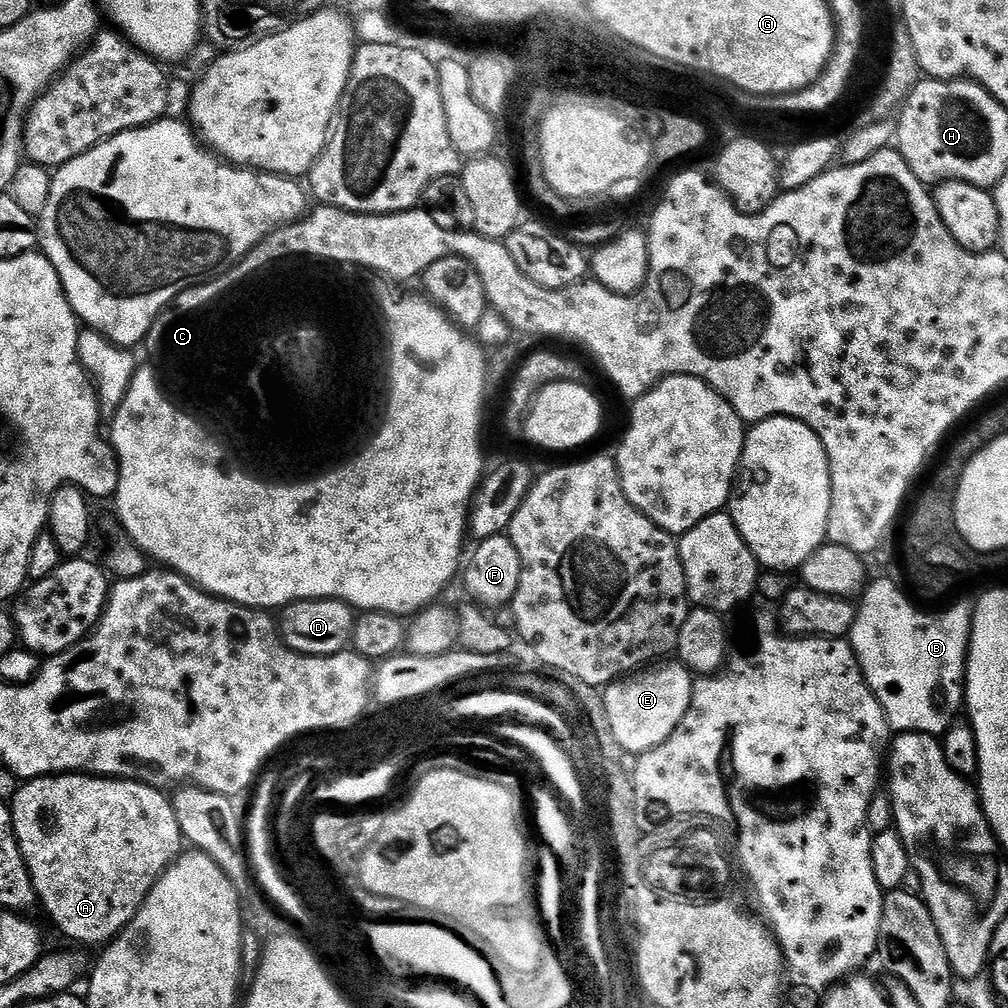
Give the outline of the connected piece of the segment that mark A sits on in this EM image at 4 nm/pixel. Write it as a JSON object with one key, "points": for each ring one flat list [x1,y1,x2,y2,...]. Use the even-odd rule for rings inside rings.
{"points":[[61,774,61,775,59,775,59,776,40,776,40,777,38,777,38,778,37,778,37,779,36,779,36,780,30,780,30,781,27,781,27,782,24,782,24,783,21,783,21,784,20,784,20,785,19,785,19,787,17,787,17,790,16,790,16,796,15,796,15,797,14,797,14,798,13,798,13,799,12,799,12,801,10,801,10,807,11,807,11,809,12,809,12,825,13,825,13,826,14,826,14,830,15,830,15,831,16,831,16,837,17,837,17,838,18,838,18,846,19,846,19,847,20,847,20,849,21,849,21,850,22,850,22,858,23,858,23,859,24,859,24,861,25,861,25,862,26,862,26,866,27,866,27,867,28,867,28,873,29,873,29,874,30,874,30,878,31,878,31,879,32,879,32,885,33,885,33,886,34,886,34,890,35,890,35,891,36,891,36,898,37,898,37,901,38,901,38,904,39,904,39,907,40,907,40,908,41,908,41,909,42,909,42,908,43,908,43,907,44,907,44,908,45,908,45,910,46,910,46,911,48,911,48,916,49,916,49,918,50,918,50,919,52,919,52,920,53,920,53,922,54,922,54,923,56,923,56,928,57,928,57,930,58,930,58,931,60,931,60,932,61,932,61,934,62,934,62,935,64,935,64,936,69,936,69,938,70,938,70,939,72,939,72,940,77,940,77,942,78,942,78,943,80,943,80,944,100,944,100,945,99,945,99,946,104,946,104,945,107,945,107,944,108,944,108,943,109,943,109,942,111,942,111,941,113,941,113,940,115,940,115,939,116,939,116,937,117,937,117,936,119,936,119,935,120,935,120,933,121,933,121,932,123,932,123,931,124,931,124,929,125,929,125,928,127,928,127,927,128,927,128,924,129,924,129,923,130,923,130,922,131,922,131,921,132,921,132,920,133,920,133,918,134,918,134,917,135,917,135,916,136,916,136,913,137,913,137,912,139,912,139,910,140,910,140,908,141,908,141,907,142,907,142,906,143,906,143,904,144,904,144,900,145,900,145,899,146,899,146,898,147,898,147,897,148,897,148,895,150,895,150,894,151,894,151,893,152,893,152,888,153,888,153,886,155,886,155,885,156,885,156,883,158,883,158,882,159,882,159,881,160,881,160,878,161,878,161,876,163,876,163,875,164,875,164,871,165,871,165,870,166,870,166,869,168,869,168,868,169,868,169,866,170,866,170,865,172,865,172,864,175,864,175,863,176,863,176,857,177,857,177,856,179,856,179,855,181,855,181,852,182,852,182,849,183,849,183,848,184,848,184,847,185,847,185,844,186,844,186,841,185,841,185,839,184,839,184,835,182,835,182,833,180,833,180,827,179,827,179,826,178,826,178,818,177,818,177,817,176,817,176,811,174,811,174,809,173,809,173,808,172,808,172,800,171,800,171,799,169,799,169,797,167,797,167,798,166,798,166,797,164,797,164,796,163,796,163,794,162,794,162,793,160,793,160,792,159,792,159,790,158,790,158,789,156,789,156,788,151,788,151,786,150,786,150,785,148,785,148,784,139,784,139,782,138,782,138,781,136,781,136,780,124,780,124,779,125,779,125,778,109,778,109,777,106,777,106,776,102,776,102,775,99,775,99,774],[86,802,88,802,88,808,90,808,90,806,92,806,92,810,96,810,96,808,98,808,98,810,102,810,102,812,104,812,104,814,102,814,102,816,98,816,98,818,100,818,100,820,98,820,98,822,100,822,100,824,98,824,98,832,100,832,100,836,98,836,98,838,96,838,96,836,94,836,94,830,96,830,96,826,92,826,92,836,90,836,90,822,88,822,88,820,86,820,86,818,90,818,90,816,86,816]]}

